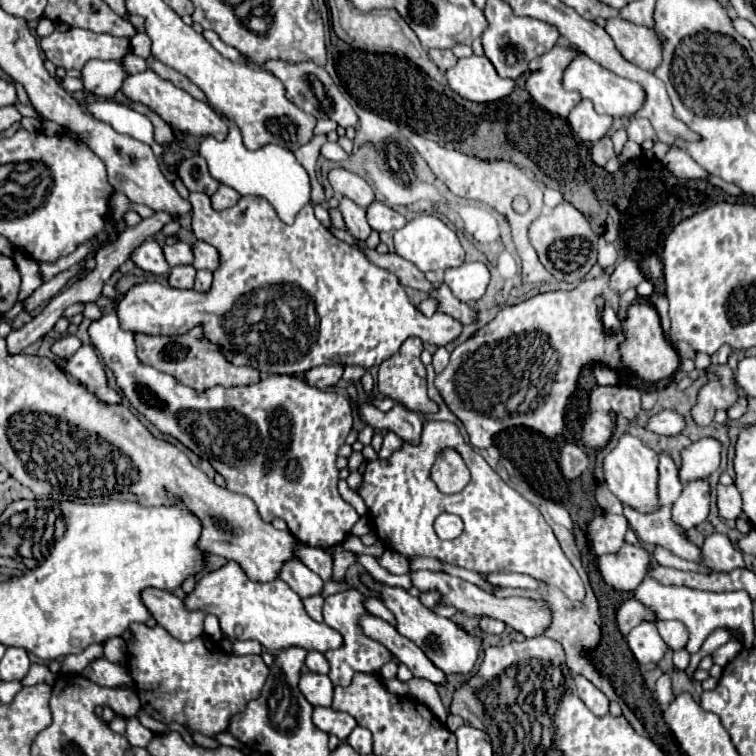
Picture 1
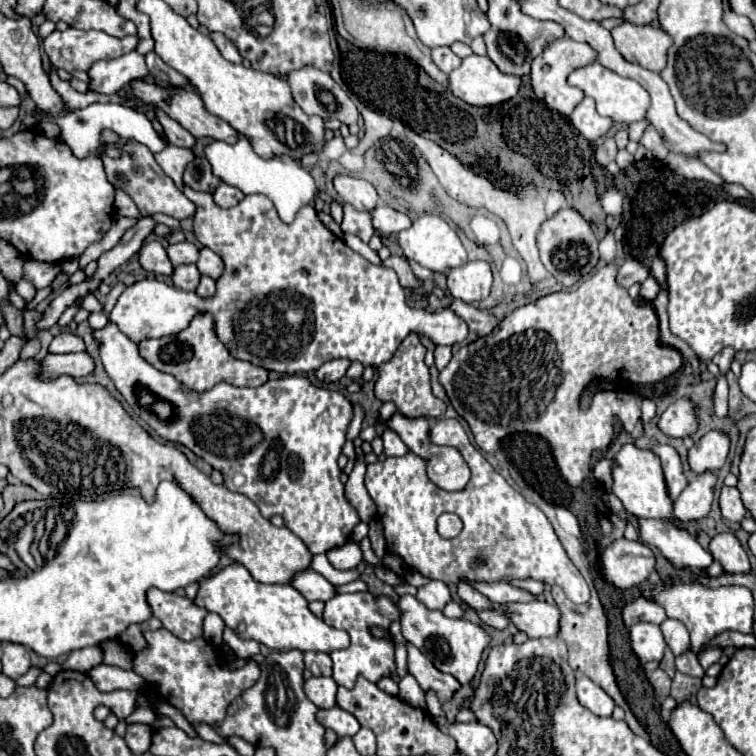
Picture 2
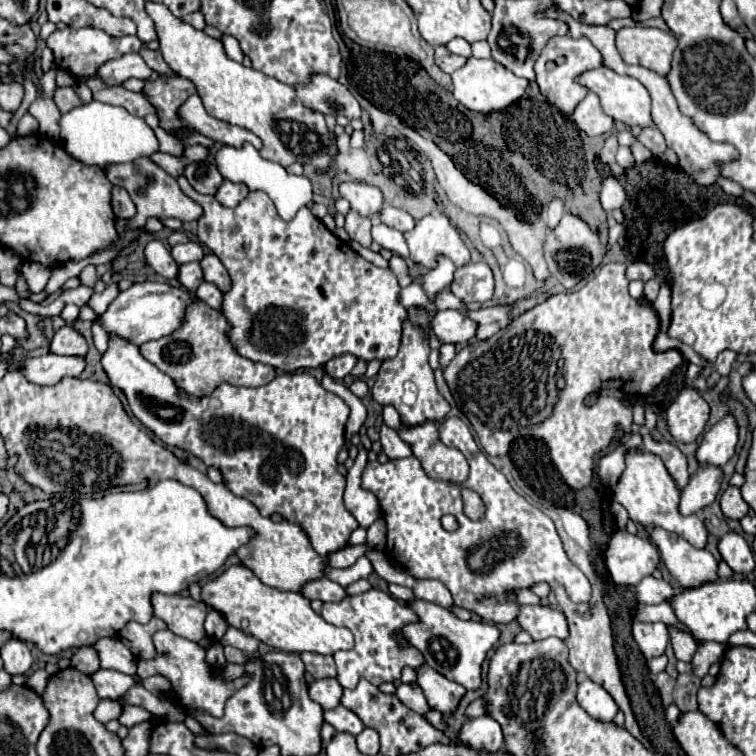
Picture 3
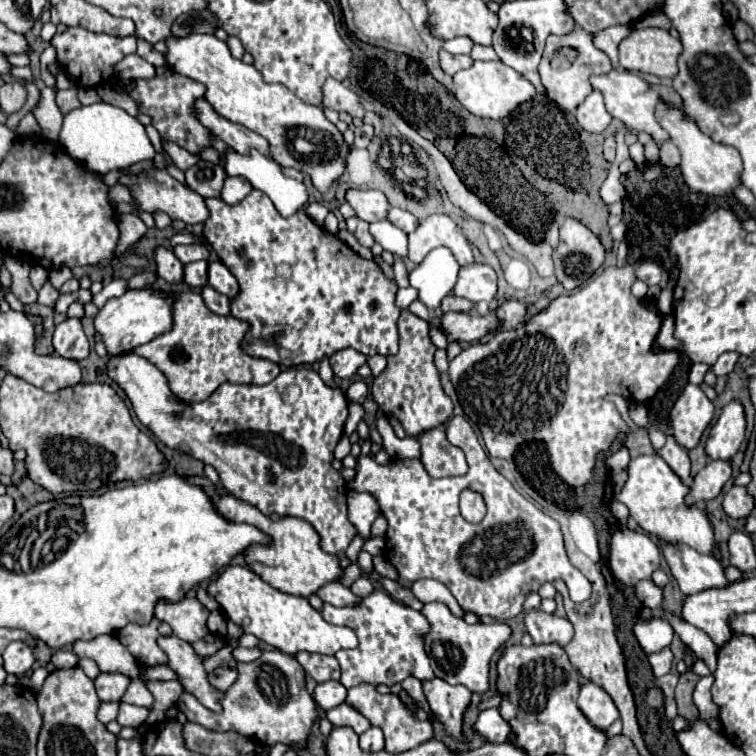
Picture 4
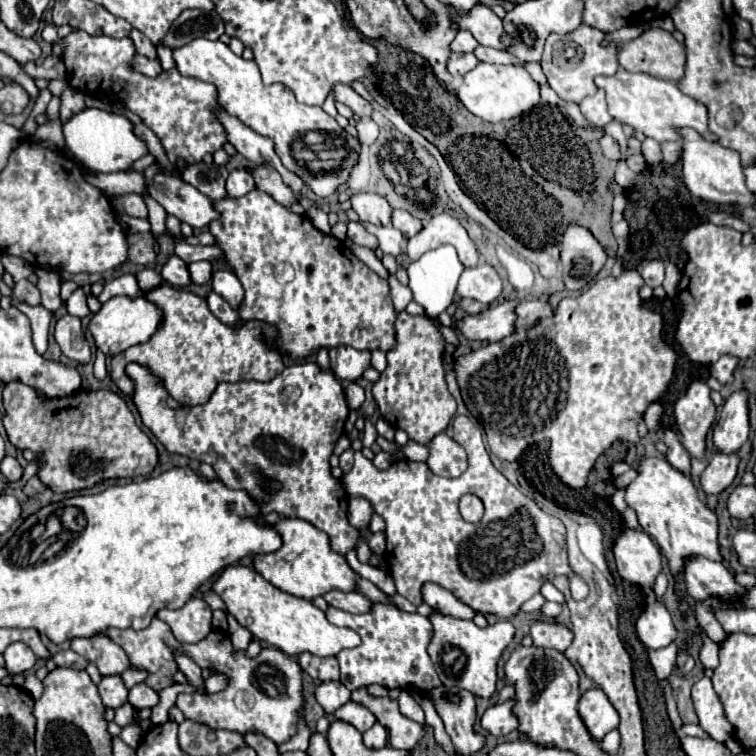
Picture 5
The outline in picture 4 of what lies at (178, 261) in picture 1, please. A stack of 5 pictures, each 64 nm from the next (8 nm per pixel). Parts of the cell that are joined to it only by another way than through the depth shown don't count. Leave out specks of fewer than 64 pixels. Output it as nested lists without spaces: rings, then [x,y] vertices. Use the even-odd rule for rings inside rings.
[[[188,244],[188,246],[176,246],[174,248],[174,256],[182,262],[182,264],[190,264],[196,260],[208,260],[208,248],[202,244]]]

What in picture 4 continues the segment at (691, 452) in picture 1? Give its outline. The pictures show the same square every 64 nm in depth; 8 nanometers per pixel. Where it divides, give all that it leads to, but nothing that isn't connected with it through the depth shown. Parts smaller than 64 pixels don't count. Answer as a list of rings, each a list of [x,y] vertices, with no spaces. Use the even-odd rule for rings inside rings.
[[[740,402],[724,406],[718,422],[710,428],[706,438],[706,456],[712,460],[730,460],[744,440],[744,408]]]

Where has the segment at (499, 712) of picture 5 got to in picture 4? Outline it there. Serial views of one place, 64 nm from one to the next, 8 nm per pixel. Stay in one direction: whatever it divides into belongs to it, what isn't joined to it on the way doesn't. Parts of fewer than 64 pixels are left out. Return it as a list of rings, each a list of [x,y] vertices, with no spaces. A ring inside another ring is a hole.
[[[490,708],[478,716],[474,724],[474,732],[478,732],[490,744],[502,744],[510,736],[510,726],[502,720],[496,708]]]

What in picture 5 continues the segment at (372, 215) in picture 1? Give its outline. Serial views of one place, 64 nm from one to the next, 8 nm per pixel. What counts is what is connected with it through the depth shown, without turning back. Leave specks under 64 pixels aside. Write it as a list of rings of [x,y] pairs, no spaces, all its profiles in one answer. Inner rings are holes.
[[[394,210],[392,212],[392,224],[394,228],[398,228],[404,236],[414,236],[420,228],[422,228],[422,222],[418,218],[414,218],[410,212],[406,210]]]

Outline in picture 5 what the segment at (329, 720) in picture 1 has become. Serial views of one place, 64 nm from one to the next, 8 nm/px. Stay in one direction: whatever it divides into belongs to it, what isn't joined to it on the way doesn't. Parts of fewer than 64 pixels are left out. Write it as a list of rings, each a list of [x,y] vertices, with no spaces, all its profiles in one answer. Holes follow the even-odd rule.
[[[346,702],[332,716],[336,720],[344,720],[344,722],[352,724],[358,732],[366,732],[376,722],[376,718],[362,704],[356,704],[356,702]]]

